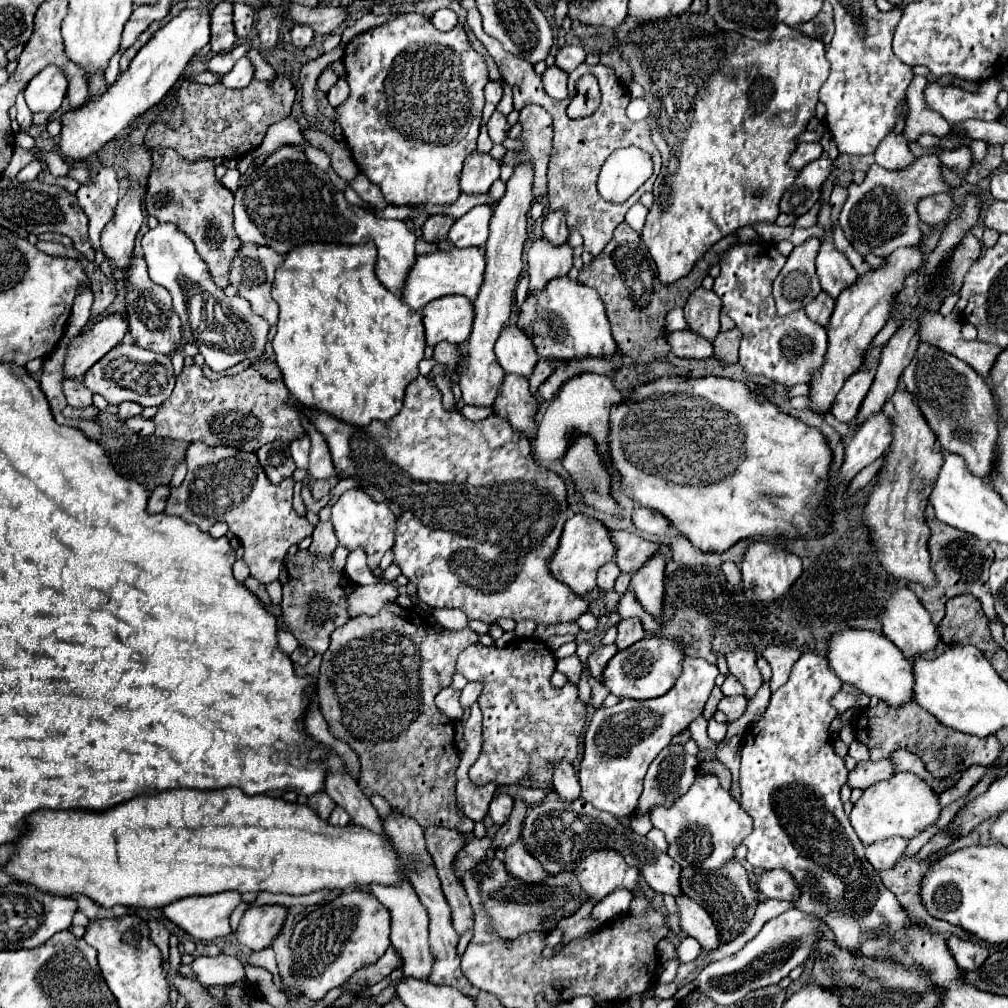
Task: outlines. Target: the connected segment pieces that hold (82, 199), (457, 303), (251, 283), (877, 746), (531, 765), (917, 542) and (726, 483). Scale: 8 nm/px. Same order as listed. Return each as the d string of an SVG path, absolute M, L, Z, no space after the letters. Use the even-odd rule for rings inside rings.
M97 166L91 168L91 186L81 186L77 190L77 198L85 214L89 216L89 242L93 248L103 252L101 248L101 232L109 220L113 220L113 212L117 206L117 174L115 168Z
M443 296L423 308L427 346L437 342L463 344L469 340L473 326L473 302L465 296Z
M241 242L241 246L235 252L235 258L231 262L231 274L229 274L229 284L233 284L237 288L237 296L245 298L251 304L251 310L265 318L269 322L269 326L273 326L277 322L277 304L271 298L271 282L275 276L275 268L281 264L283 256L273 252L273 248L269 246L257 246L257 244L249 244L249 242Z
M879 700L875 708L867 708L859 712L859 718L855 720L853 728L857 732L857 738L869 748L871 760L889 758L893 750L903 748L917 754L933 778L947 778L955 774L955 770L961 768L957 762L957 756L963 756L963 770L965 770L971 764L985 766L995 762L1003 750L1001 742L995 736L977 738L977 736L969 736L969 734L961 734L951 728L945 728L943 724L937 722L935 716L925 712L917 702L911 702L903 708L889 708L883 700Z
M515 640L505 648L473 644L465 648L457 658L457 672L469 682L481 682L485 688L479 696L479 706L483 712L483 750L477 762L469 768L469 778L475 786L507 786L531 780L531 788L551 792L553 772L557 762L575 762L579 754L579 738L587 720L585 702L579 698L577 686L567 682L563 688L551 686L551 670L555 670L555 660L551 650L539 640Z
M897 390L885 402L883 412L889 414L895 426L893 442L885 454L885 468L879 476L879 482L875 484L875 490L871 492L865 506L865 524L871 528L871 538L885 570L889 570L899 580L931 586L935 576L929 566L931 558L927 540L931 532L925 522L925 508L929 498L929 484L933 484L933 476L941 468L941 452L917 404L913 404L909 398L909 392Z
M671 376L671 378L661 378L651 384L639 386L631 392L629 398L625 398L621 404L613 406L609 444L611 444L613 466L619 470L621 478L623 478L625 494L629 498L633 498L635 502L639 502L641 506L645 506L645 508L635 508L635 512L633 512L633 524L643 532L665 536L673 524L683 536L687 536L693 542L695 548L699 548L703 552L725 552L733 544L737 544L739 540L745 540L745 538L759 538L759 536L787 538L787 540L821 538L827 532L827 528L831 528L831 520L827 520L827 514L823 508L825 498L829 496L829 468L833 464L833 452L829 448L827 438L817 428L807 426L805 422L781 412L765 396L751 392L741 382L733 382L733 380L717 378L717 376L707 376L707 378Z

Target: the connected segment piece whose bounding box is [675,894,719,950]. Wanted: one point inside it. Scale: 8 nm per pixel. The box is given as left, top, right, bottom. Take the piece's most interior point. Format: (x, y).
(694, 921)

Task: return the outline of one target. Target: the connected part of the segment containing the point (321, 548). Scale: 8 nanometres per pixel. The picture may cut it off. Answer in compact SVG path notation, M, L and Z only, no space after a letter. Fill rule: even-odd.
M329 522L317 524L311 538L313 538L313 542L309 546L309 552L315 554L315 558L327 558L337 548L337 538L333 536L333 526Z

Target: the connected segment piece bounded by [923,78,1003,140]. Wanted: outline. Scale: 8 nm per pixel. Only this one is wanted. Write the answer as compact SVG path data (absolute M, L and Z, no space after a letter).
M991 78L991 80L981 82L977 92L967 92L967 90L963 90L963 88L959 88L959 86L941 86L941 84L937 84L937 82L927 82L923 94L925 94L927 108L939 112L939 114L949 122L951 132L949 132L945 138L949 138L949 140L951 140L951 138L963 140L963 138L967 138L967 132L965 132L965 130L961 132L961 130L955 128L959 122L969 120L969 118L979 118L979 120L997 120L997 118L1001 118L1003 110L1001 110L999 104L997 104L997 94L999 94L999 90L1001 90L1001 84Z

